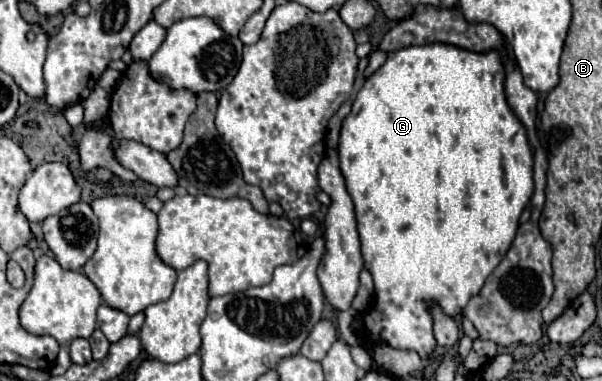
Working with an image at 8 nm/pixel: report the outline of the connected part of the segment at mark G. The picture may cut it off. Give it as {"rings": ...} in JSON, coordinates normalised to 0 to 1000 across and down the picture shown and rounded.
{"rings":[[[719,113],[719,118],[676,123],[676,129],[646,139],[640,171],[626,192],[620,192],[590,249],[586,286],[573,307],[570,333],[566,333],[563,423],[566,423],[566,454],[576,480],[576,501],[590,533],[590,570],[596,591],[596,627],[600,627],[600,664],[603,664],[606,706],[613,706],[623,738],[626,790],[616,801],[616,811],[603,822],[603,858],[616,900],[633,895],[653,916],[693,921],[699,942],[723,948],[726,895],[719,890],[719,827],[716,827],[719,801],[729,801],[736,822],[746,832],[766,827],[779,785],[799,764],[806,732],[826,701],[826,685],[839,675],[859,612],[862,564],[885,512],[885,412],[882,412],[874,339],[839,265],[836,207],[839,207],[839,181],[832,171],[829,139],[786,139],[786,134],[752,123],[752,118]]]}

